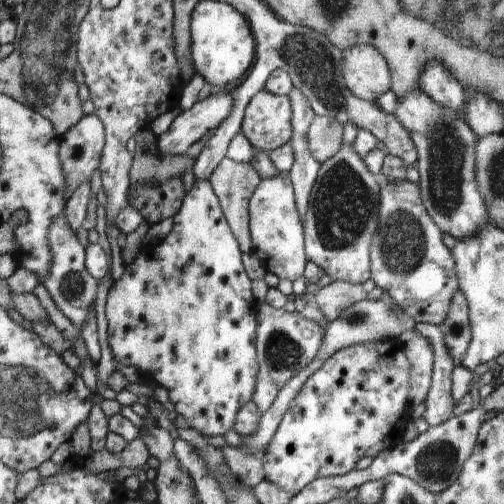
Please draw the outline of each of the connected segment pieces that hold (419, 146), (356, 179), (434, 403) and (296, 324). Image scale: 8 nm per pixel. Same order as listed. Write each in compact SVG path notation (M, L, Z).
M414 90L398 97L394 111L400 126L410 134L416 147L415 168L420 174L421 198L430 218L442 234L450 234L456 240L474 236L480 228L490 223L488 208L476 184L476 140L477 136L466 124L463 112L454 112L446 106L436 104L422 90Z
M352 122L343 125L342 146L321 164L302 224L306 258L333 281L362 285L370 278L370 244L378 230L380 183L354 150L358 129Z
M420 323L414 330L432 343L434 364L430 390L425 398L426 410L423 413L424 420L432 427L446 422L453 415L455 400L451 393L451 376L455 366L444 344L444 334L440 325Z
M259 303L258 314L256 314L256 348L258 348L258 382L254 386L254 394L251 401L264 414L272 402L276 400L280 388L288 382L295 374L304 370L318 354L322 342L324 342L324 329L318 324L305 319L299 312L287 312L277 309L271 304Z

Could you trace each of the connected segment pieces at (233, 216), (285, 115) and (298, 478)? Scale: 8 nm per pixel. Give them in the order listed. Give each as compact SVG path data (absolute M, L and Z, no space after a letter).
M224 157L222 162L214 169L210 176L210 184L214 189L214 194L218 198L224 218L228 221L228 226L238 242L240 252L251 252L252 241L249 229L249 198L252 196L257 184L261 181L260 176L256 174L254 166L250 163L240 163L228 157Z
M262 89L246 107L241 132L254 148L270 153L292 138L290 120L288 95L275 95Z
M383 339L344 347L332 354L322 368L318 369L284 412L276 434L267 446L261 459L265 479L278 488L298 494L315 478L344 475L356 469L361 458L376 458L389 448L402 442L411 419L411 404L408 402L408 376L410 361L397 339Z

